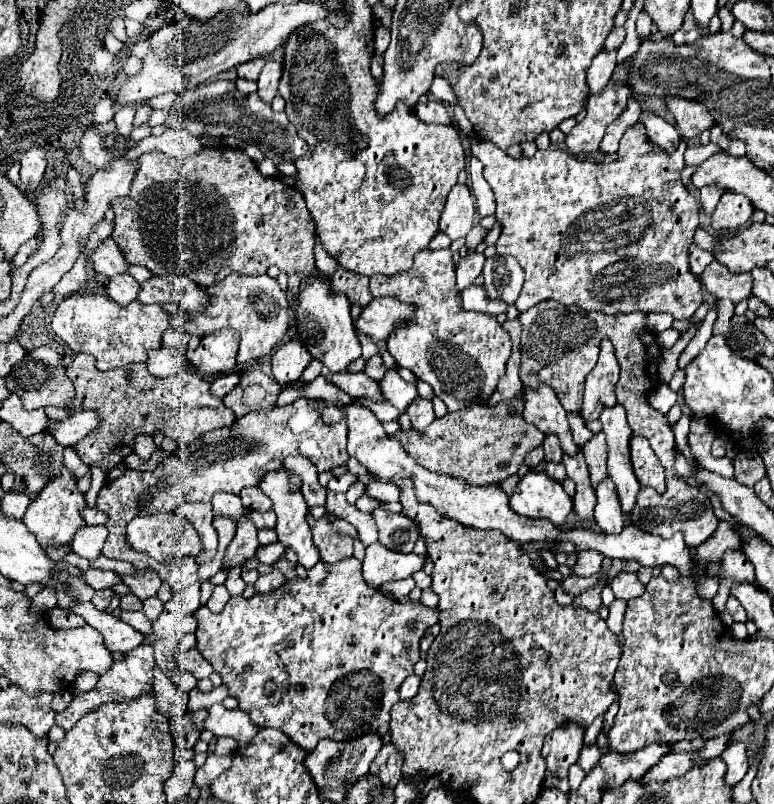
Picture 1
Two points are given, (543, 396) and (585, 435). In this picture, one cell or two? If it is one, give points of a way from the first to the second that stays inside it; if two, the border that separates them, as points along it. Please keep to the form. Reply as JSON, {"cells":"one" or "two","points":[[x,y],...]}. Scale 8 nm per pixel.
{"cells":"two","points":[[567,413],[567,418],[569,421],[570,429],[572,430],[574,441],[579,446]]}

